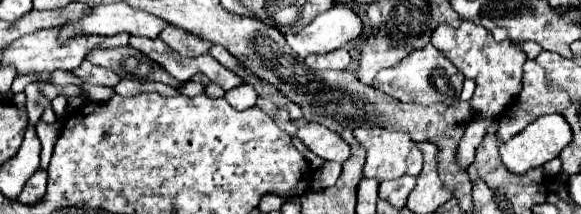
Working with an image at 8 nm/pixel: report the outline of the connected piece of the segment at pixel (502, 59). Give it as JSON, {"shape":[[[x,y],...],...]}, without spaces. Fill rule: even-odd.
{"shape":[[[460,19],[458,27],[438,25],[432,33],[432,45],[440,49],[466,77],[476,81],[476,91],[472,95],[472,105],[478,115],[488,115],[488,111],[504,113],[508,103],[516,99],[522,83],[522,65],[526,55],[520,51],[516,43],[510,41],[494,41],[494,37],[480,25],[470,23],[468,19]]]}

